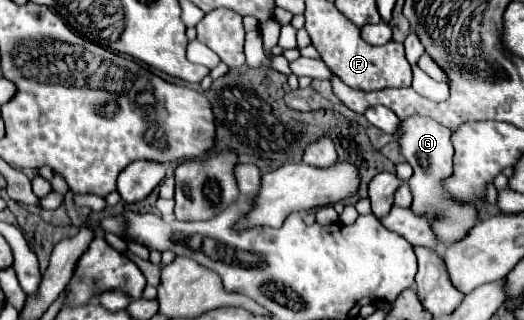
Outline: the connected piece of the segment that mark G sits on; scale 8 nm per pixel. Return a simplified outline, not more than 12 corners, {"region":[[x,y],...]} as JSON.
{"region":[[432,118],[402,122],[398,142],[414,168],[412,212],[444,246],[478,222],[450,198],[452,132]]}

